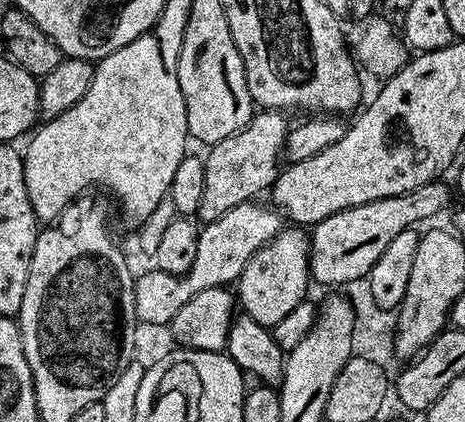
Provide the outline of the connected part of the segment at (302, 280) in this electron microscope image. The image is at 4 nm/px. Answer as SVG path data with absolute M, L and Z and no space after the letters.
M284 228L271 242L261 246L252 256L252 260L248 260L236 283L236 298L241 309L242 306L246 309L243 310L245 317L256 320L261 326L273 328L280 324L280 320L284 320L284 316L288 316L288 312L292 312L292 308L296 308L296 304L300 304L307 297L306 285L311 285L311 282L310 239L307 231L302 228Z

